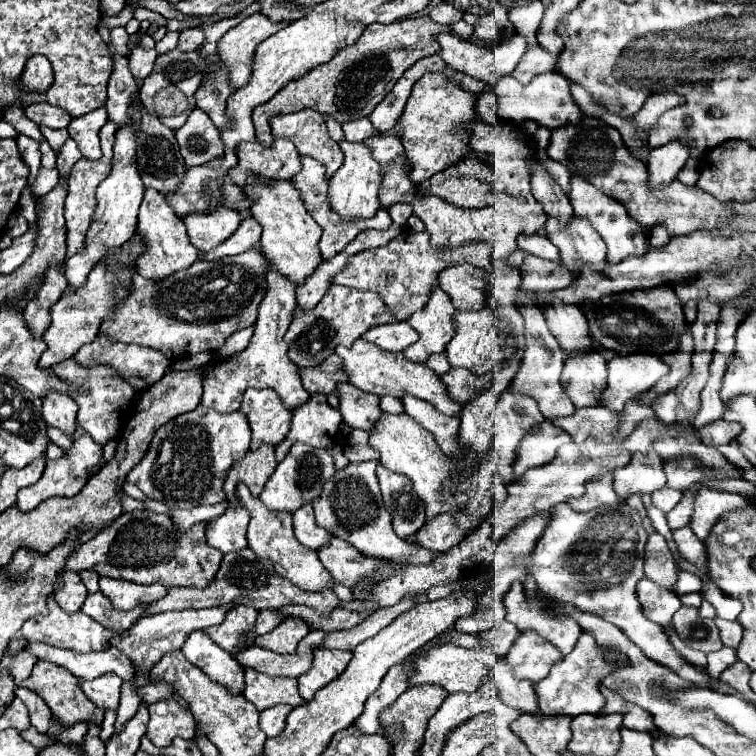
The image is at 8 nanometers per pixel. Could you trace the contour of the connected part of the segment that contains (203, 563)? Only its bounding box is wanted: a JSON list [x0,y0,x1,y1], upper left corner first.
[65,510,223,586]

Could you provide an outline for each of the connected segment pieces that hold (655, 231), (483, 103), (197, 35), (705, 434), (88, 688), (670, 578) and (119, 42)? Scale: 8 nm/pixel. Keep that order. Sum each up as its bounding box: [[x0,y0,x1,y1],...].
[[649,225,670,247],[475,92,499,124],[179,28,205,52],[697,420,741,444],[81,674,123,710],[645,532,677,590],[111,28,129,56]]

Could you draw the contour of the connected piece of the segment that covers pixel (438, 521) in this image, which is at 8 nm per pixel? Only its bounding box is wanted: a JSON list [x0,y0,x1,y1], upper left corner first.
[415,514,469,552]

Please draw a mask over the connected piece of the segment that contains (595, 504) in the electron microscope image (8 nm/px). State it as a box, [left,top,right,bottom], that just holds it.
[569,472,621,512]

